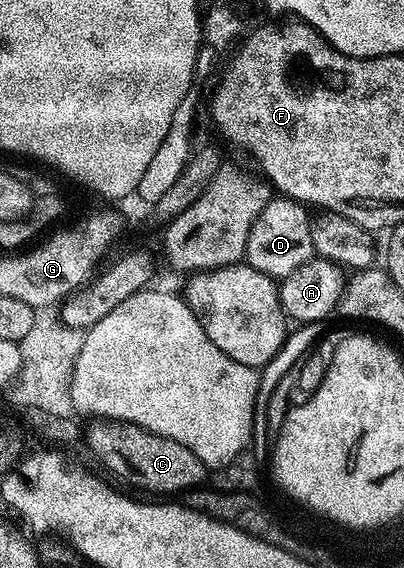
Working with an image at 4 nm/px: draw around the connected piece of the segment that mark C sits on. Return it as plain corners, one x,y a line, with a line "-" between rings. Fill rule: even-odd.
105,420
93,423
93,428
86,433
87,451
92,451
114,475
136,488
145,488
148,492
177,492
183,494
189,488
195,488
205,483
204,475
206,469
200,461
186,446
174,442
170,438
162,438
145,428
139,428
136,424
123,424
121,420

